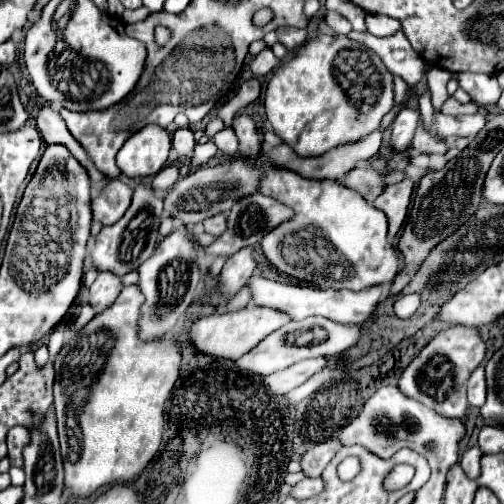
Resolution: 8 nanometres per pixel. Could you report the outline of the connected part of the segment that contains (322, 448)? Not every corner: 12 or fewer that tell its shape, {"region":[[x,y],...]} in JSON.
{"region":[[323,441],[303,453],[301,469],[307,477],[319,477],[341,445]]}

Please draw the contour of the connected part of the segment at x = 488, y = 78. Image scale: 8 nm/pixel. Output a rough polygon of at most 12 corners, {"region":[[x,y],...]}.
{"region":[[459,73],[457,81],[477,105],[495,105],[501,87],[495,75]]}

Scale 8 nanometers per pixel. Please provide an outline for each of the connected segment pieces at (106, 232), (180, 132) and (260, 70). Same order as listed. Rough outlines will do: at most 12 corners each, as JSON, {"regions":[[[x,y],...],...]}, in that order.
{"regions":[[[139,185],[95,237],[91,263],[123,277],[159,241],[161,195]],[[183,127],[173,133],[173,149],[179,159],[191,159],[193,131]],[[265,47],[253,61],[251,73],[265,77],[277,67],[279,59]]]}

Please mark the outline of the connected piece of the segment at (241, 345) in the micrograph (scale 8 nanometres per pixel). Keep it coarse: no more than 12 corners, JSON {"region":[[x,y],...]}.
{"region":[[253,303],[209,315],[187,337],[201,355],[237,361],[289,317]]}

